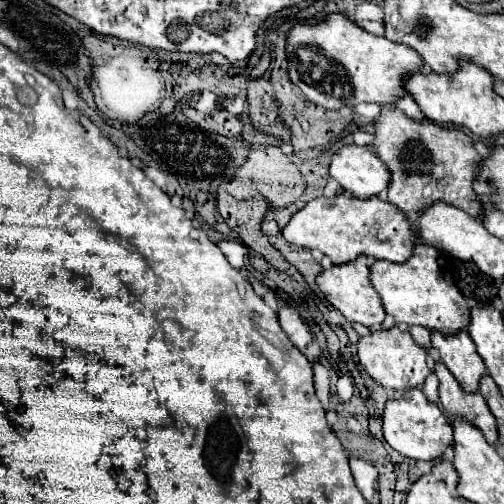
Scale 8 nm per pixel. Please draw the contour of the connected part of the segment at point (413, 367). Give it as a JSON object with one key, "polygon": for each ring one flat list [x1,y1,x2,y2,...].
{"polygon":[[398,326,382,332,372,332,370,336,364,336,358,340,358,358,364,370,384,388,390,390,410,390,424,384,428,374,432,372,428,364,428,352,424,346,420,346,408,330,402,330]]}

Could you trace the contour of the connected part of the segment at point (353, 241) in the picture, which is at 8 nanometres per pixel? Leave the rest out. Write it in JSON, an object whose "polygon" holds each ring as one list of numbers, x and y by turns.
{"polygon":[[350,194,310,200,292,216,288,226,282,230,282,236,294,246,320,250,332,258,334,264,346,264,360,254,404,264,412,256,412,246,416,246,420,240,406,214,394,208,390,202,382,202,378,196,360,200]]}

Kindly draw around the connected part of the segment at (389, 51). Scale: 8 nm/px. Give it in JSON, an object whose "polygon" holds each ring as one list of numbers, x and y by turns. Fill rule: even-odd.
{"polygon":[[330,14,322,24,296,24,288,36,290,80,304,96,326,110,340,110,360,102,394,104,406,94,404,80,412,72,420,72,424,62,416,50,390,42,384,36,374,36,350,22,342,14]]}

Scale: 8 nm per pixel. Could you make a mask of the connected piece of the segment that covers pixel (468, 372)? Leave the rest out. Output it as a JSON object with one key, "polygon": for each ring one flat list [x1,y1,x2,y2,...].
{"polygon":[[432,332,432,346,440,352,442,364,460,382,466,394,478,392,480,378,486,374,486,366,476,352,476,346,468,332,458,332,456,336,444,336]]}

